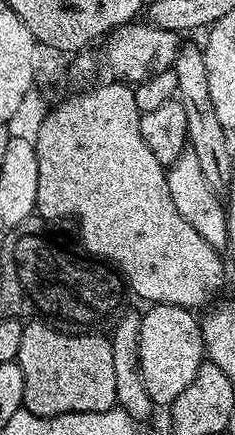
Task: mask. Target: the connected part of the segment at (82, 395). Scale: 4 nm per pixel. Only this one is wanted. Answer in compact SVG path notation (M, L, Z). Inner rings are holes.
M31 320L24 325L17 361L25 376L23 405L31 414L56 418L62 414L105 412L116 405L110 337L68 332L42 320Z

